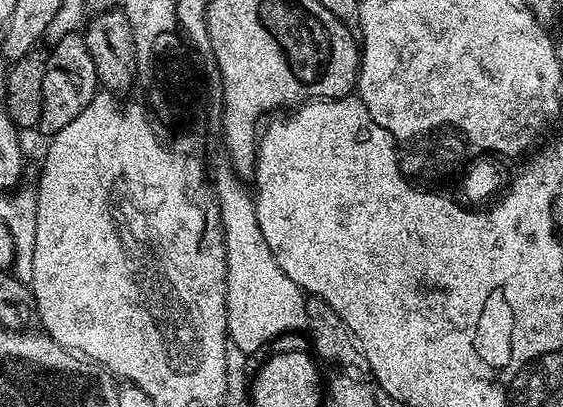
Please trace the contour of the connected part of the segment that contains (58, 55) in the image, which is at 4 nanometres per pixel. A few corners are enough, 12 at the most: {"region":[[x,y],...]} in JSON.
{"region":[[58,39],[38,133],[53,136],[99,92],[87,39]]}

